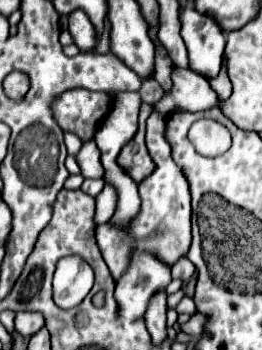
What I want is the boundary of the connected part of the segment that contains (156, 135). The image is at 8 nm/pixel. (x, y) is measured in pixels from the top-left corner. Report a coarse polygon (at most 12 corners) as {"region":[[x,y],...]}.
{"region":[[164,116],[146,120],[156,170],[140,212],[98,226],[114,280],[132,252],[172,268],[192,244],[190,190],[170,156]]}

